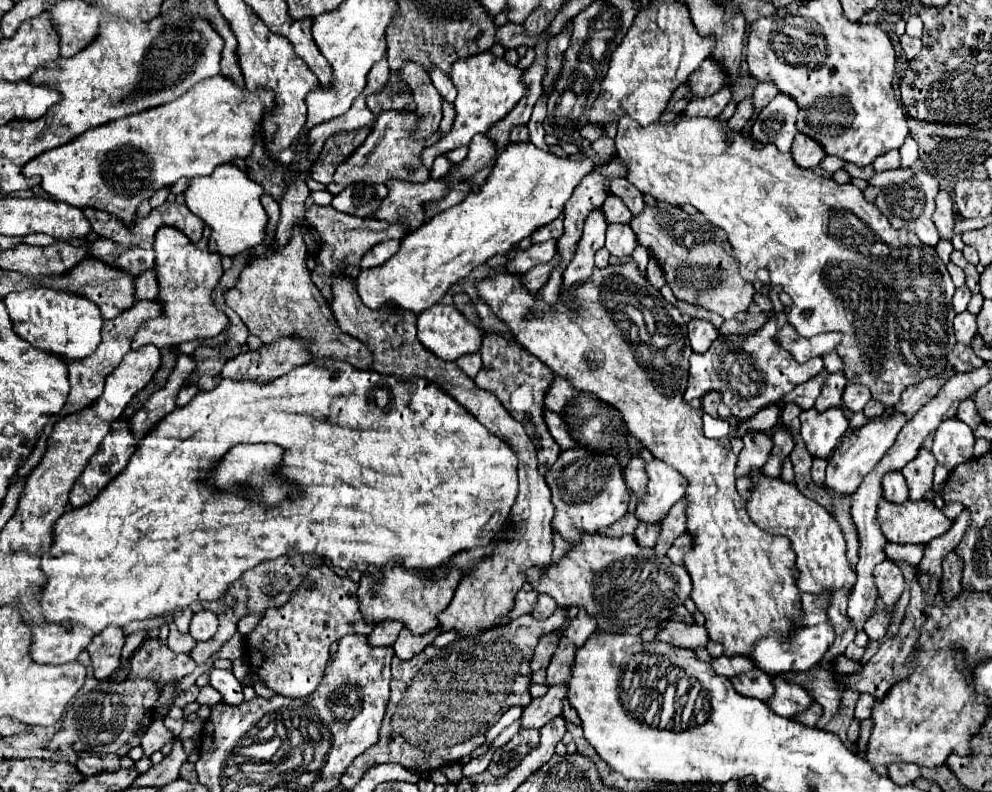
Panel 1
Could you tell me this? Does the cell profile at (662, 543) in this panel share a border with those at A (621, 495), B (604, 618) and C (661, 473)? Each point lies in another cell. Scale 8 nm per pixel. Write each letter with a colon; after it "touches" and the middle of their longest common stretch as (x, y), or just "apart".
A: apart
B: touches (658, 554)
C: touches (670, 509)

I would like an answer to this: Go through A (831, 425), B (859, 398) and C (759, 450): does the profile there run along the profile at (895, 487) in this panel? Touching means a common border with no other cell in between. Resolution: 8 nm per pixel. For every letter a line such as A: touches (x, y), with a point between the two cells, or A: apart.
A: apart
B: apart
C: apart

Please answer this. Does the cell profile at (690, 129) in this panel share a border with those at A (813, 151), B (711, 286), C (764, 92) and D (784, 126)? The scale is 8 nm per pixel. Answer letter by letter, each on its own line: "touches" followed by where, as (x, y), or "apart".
A: touches (798, 165)
B: touches (725, 248)
C: apart
D: touches (766, 143)

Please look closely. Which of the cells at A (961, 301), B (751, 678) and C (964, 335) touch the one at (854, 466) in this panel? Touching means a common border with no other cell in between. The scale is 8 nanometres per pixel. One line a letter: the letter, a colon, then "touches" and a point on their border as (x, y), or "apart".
A: apart
B: apart
C: apart

